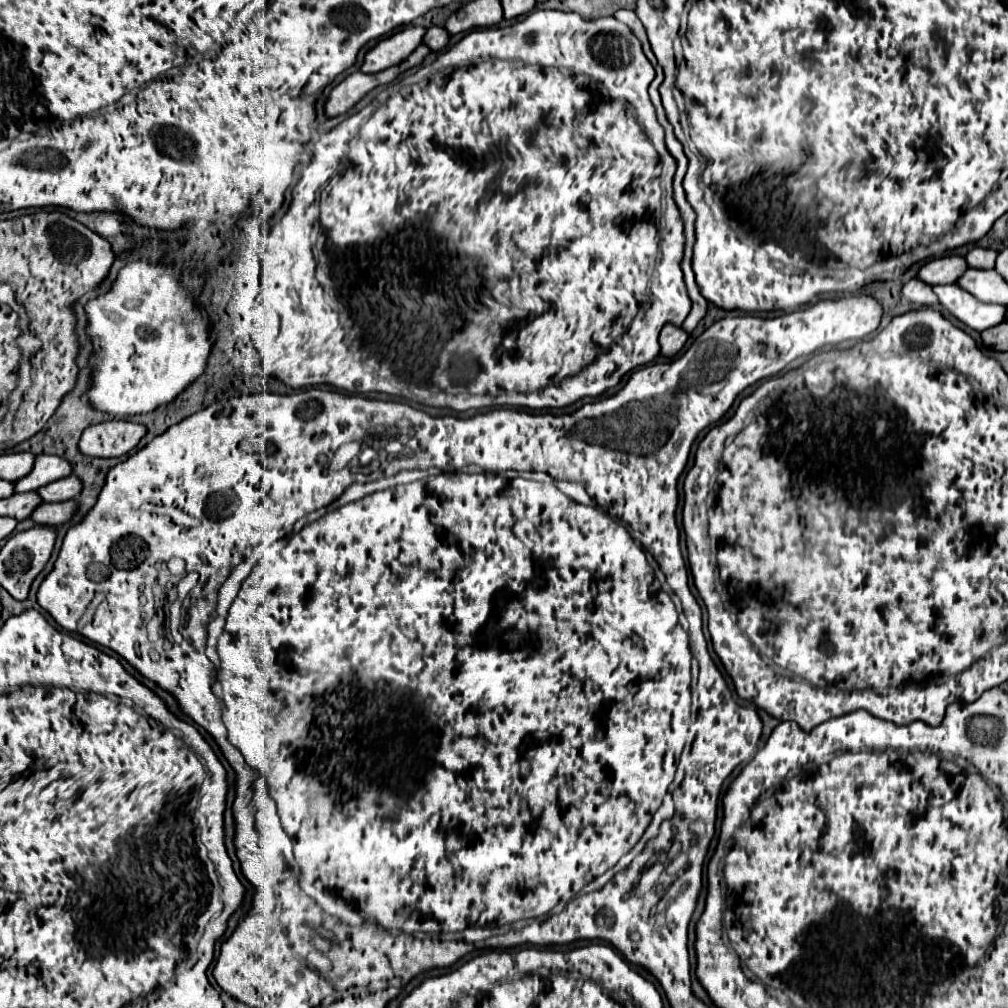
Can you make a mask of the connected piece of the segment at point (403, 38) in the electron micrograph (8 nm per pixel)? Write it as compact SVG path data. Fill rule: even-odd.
M409 26L389 38L383 38L375 48L371 48L365 54L361 72L377 74L385 68L401 64L421 44L423 32L425 32L425 28L421 28L421 26Z

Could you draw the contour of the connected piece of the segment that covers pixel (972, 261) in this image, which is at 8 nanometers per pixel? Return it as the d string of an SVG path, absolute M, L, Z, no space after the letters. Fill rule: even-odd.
M975 246L971 248L967 254L965 254L965 260L971 268L993 268L995 266L995 256L997 252L991 250L991 248L981 248L981 246Z

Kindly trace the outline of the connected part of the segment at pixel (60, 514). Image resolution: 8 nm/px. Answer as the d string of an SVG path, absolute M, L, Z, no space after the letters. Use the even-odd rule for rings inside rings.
M73 500L69 502L57 502L57 504L39 504L33 514L29 516L35 524L41 524L41 526L57 526L57 524L63 524L67 522L73 512L75 512L77 504Z

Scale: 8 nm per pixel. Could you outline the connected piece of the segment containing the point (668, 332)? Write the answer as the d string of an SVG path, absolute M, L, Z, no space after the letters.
M667 324L663 330L661 330L661 354L663 356L675 356L683 344L687 342L689 338L689 332L685 332L681 326L675 326L675 324Z

